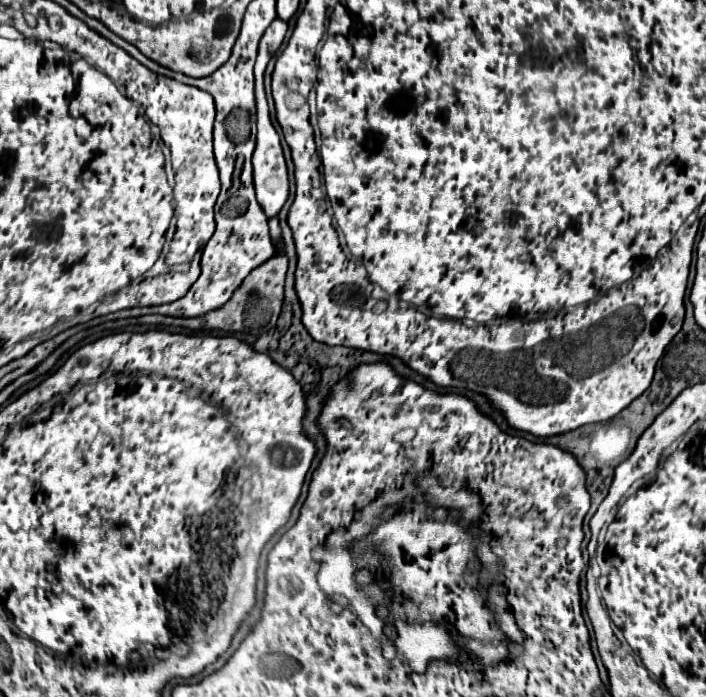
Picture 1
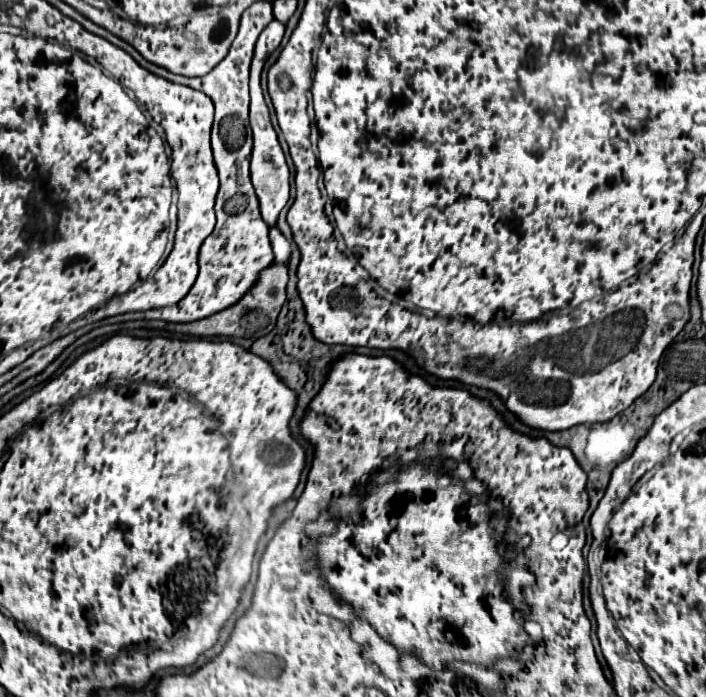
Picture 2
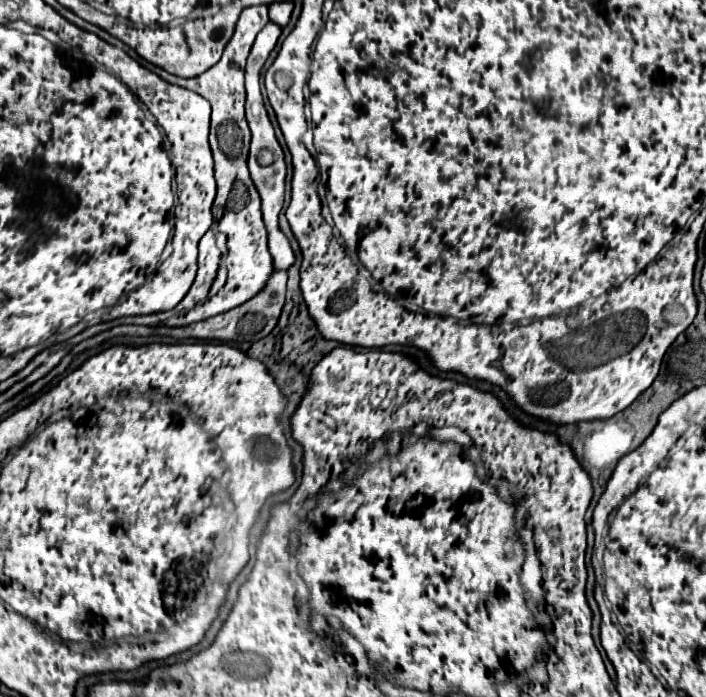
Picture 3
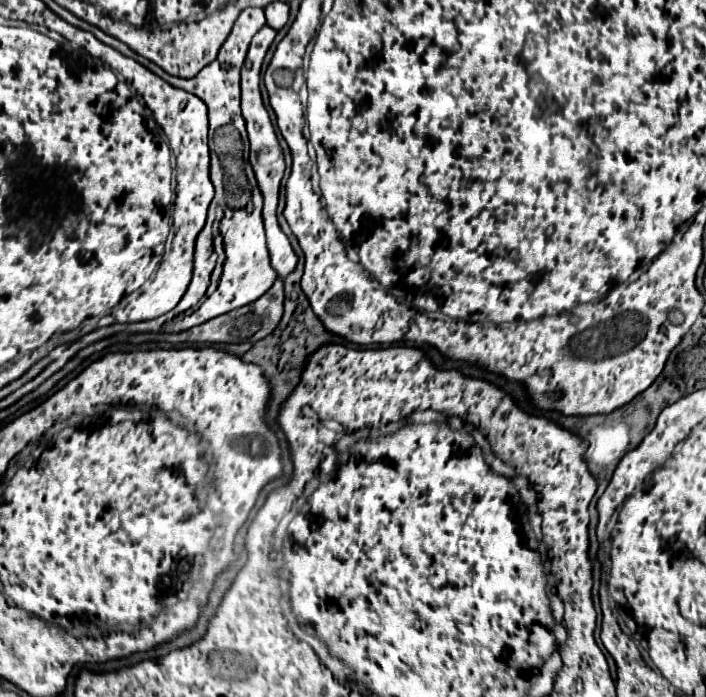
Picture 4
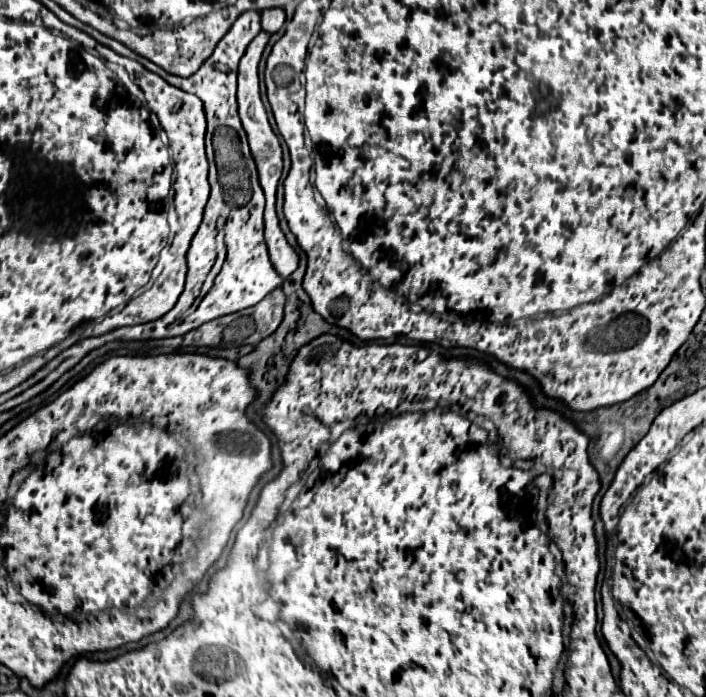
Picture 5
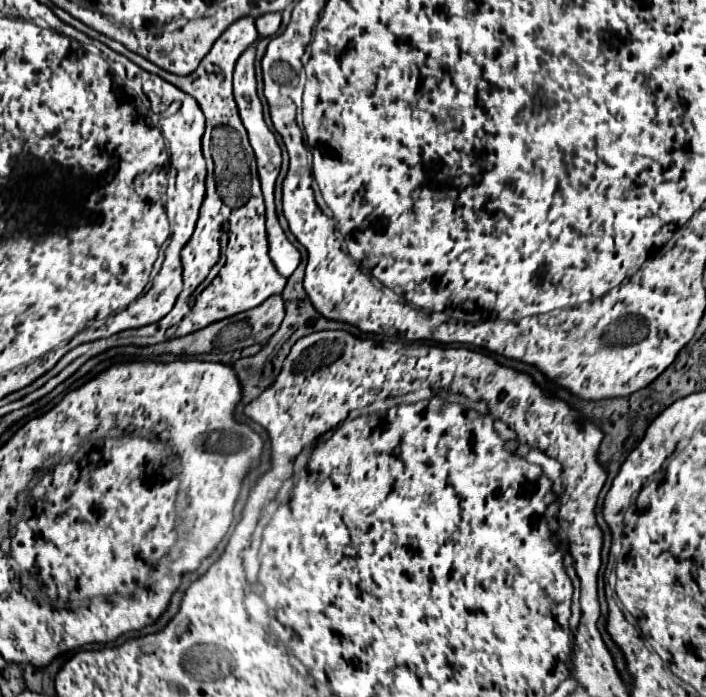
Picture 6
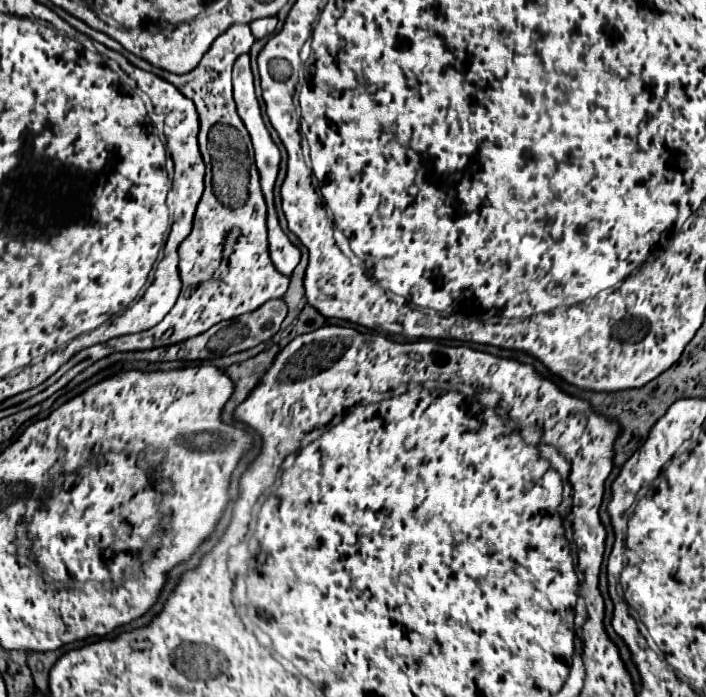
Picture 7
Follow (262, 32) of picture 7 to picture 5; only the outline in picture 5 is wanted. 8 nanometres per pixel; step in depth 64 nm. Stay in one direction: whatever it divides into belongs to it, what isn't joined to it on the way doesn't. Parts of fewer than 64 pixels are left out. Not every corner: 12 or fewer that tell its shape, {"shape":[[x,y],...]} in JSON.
{"shape":[[284,8],[262,10],[262,30],[278,32],[286,20]]}

